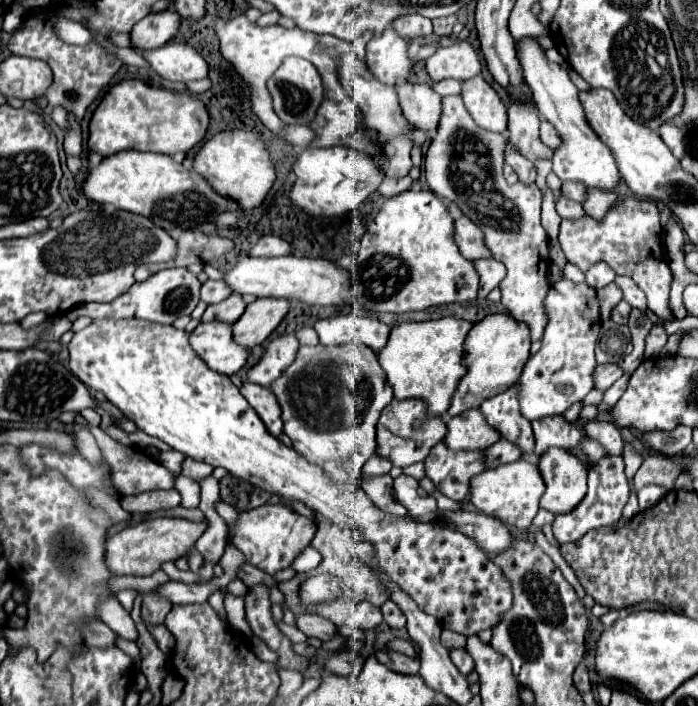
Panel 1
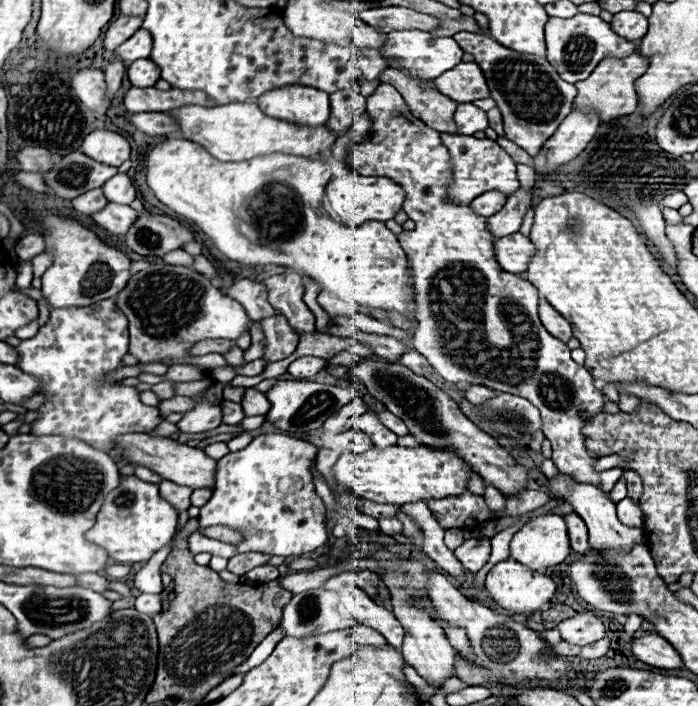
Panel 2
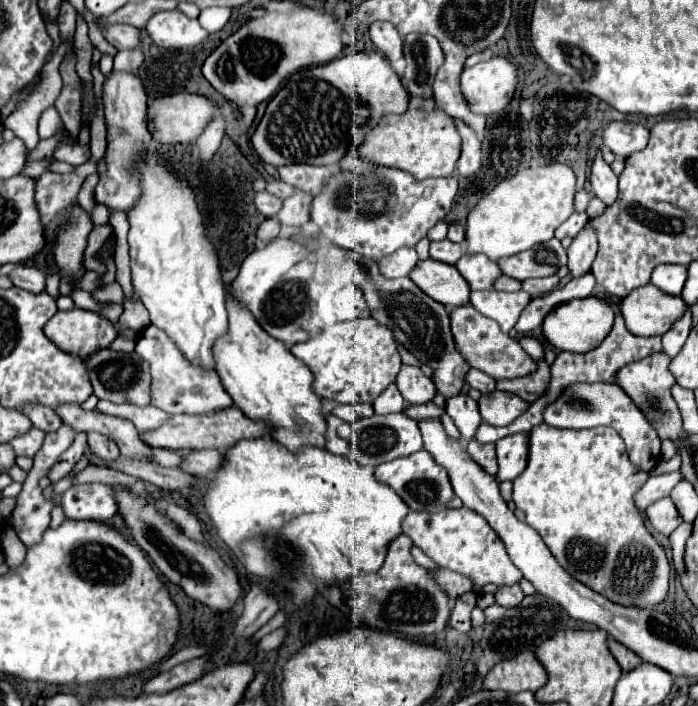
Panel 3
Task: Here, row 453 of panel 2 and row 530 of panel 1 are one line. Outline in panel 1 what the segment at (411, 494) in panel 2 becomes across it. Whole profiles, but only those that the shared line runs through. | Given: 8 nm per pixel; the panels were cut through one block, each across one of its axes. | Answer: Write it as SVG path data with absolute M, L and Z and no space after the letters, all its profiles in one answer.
M102 318L94 320L88 328L74 334L68 344L70 350L70 370L92 390L100 390L128 420L132 420L138 430L164 440L170 448L184 452L194 460L206 460L212 466L222 466L230 474L240 480L246 480L266 492L278 494L282 498L294 498L304 502L308 508L320 512L322 516L332 518L350 532L354 524L362 526L364 538L372 540L376 546L376 556L380 558L380 566L390 578L406 590L416 604L438 618L440 626L448 626L460 634L478 634L484 628L492 628L496 624L496 616L508 610L512 602L508 580L502 570L490 562L490 558L464 534L428 524L416 524L412 516L390 518L382 514L362 492L360 486L334 486L328 482L326 474L306 462L296 450L284 446L280 440L268 434L260 416L252 410L240 390L232 384L226 374L218 374L208 368L208 364L192 350L188 336L184 330L166 324L152 324L140 318Z

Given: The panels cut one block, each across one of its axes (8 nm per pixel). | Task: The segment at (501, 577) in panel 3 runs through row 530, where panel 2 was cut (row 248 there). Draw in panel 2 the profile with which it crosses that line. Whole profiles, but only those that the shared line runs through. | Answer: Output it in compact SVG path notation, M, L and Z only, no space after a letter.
M380 84L368 98L366 98L366 114L370 116L372 120L372 126L368 128L366 132L366 138L364 142L360 144L354 144L350 146L348 150L348 158L346 162L350 164L350 168L360 174L360 176L386 176L386 178L392 178L396 184L400 184L404 190L406 190L406 200L404 200L404 206L402 210L408 214L410 220L416 222L416 228L410 230L410 232L402 232L398 236L398 242L400 246L404 248L404 252L408 254L410 262L412 262L412 268L414 268L414 300L416 300L416 320L418 320L418 326L416 326L416 332L414 332L414 350L420 352L430 364L432 368L436 370L436 374L440 374L446 382L466 382L466 384L480 384L480 386L488 386L492 390L498 390L498 392L508 392L508 394L516 394L516 396L522 396L526 400L530 400L542 414L542 432L544 436L552 442L552 462L556 464L556 468L564 474L570 474L574 476L576 480L580 482L586 482L586 484L594 484L596 488L600 488L602 492L610 492L614 488L614 484L620 480L620 468L610 468L610 470L604 470L604 472L594 472L594 462L598 458L592 458L586 448L584 448L584 436L582 436L582 426L588 422L588 418L596 416L598 412L602 412L602 404L604 404L604 396L602 392L594 386L594 380L590 376L590 372L576 364L572 358L570 358L570 348L560 342L558 338L554 338L552 334L548 334L548 330L544 330L540 318L538 318L538 290L524 278L520 278L518 274L510 274L506 270L500 268L500 264L496 262L496 256L494 256L494 242L496 242L496 236L488 232L486 224L488 224L488 218L484 216L478 216L468 204L456 204L452 200L448 200L448 186L452 182L452 162L450 162L450 154L448 154L448 148L442 144L440 140L440 132L428 128L424 122L420 122L418 118L414 118L406 106L406 102L402 100L402 96L398 94L398 90L394 90L394 86L388 86L388 84Z

